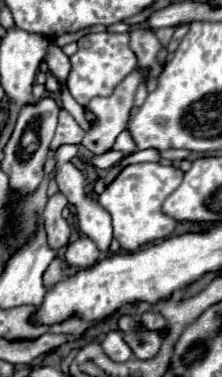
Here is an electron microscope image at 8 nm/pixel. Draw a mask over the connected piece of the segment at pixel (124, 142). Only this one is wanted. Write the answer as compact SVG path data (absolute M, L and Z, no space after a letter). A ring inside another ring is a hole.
M127 130L119 134L119 138L115 140L113 150L119 150L119 152L135 152L135 142L131 140L131 134Z

